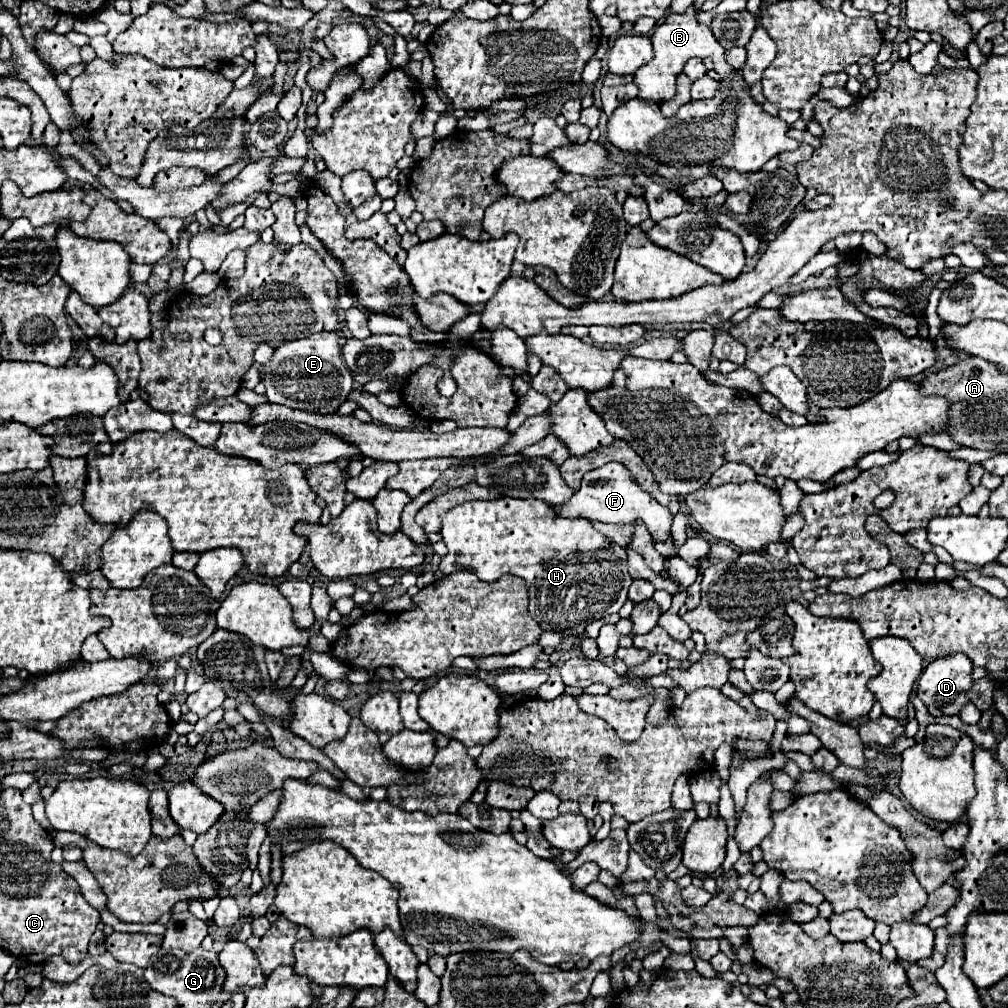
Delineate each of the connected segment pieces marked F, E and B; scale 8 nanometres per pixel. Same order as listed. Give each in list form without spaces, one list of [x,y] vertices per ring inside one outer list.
[[[609,462],[597,470],[591,470],[583,476],[579,492],[571,496],[569,502],[557,504],[551,508],[561,518],[587,518],[587,520],[599,520],[599,522],[623,522],[623,524],[635,524],[635,520],[643,520],[657,540],[667,540],[671,532],[671,520],[673,516],[665,506],[661,506],[657,500],[653,500],[641,486],[629,476],[629,470],[619,462]]]
[[[337,332],[311,334],[309,338],[285,342],[275,348],[271,360],[259,368],[261,380],[273,380],[277,386],[265,386],[269,402],[303,408],[309,412],[335,412],[353,390],[353,378],[341,358],[341,338]]]
[[[669,14],[665,18],[665,22],[655,26],[651,42],[653,42],[655,58],[633,74],[633,78],[635,78],[633,82],[639,88],[639,98],[651,98],[657,104],[661,104],[665,100],[671,100],[673,94],[675,94],[675,80],[677,80],[679,72],[683,72],[683,66],[687,64],[689,58],[707,58],[709,56],[713,60],[713,64],[715,64],[715,70],[721,74],[721,78],[729,78],[735,72],[725,62],[723,46],[715,40],[713,32],[707,26],[701,26],[697,22],[695,16]]]

